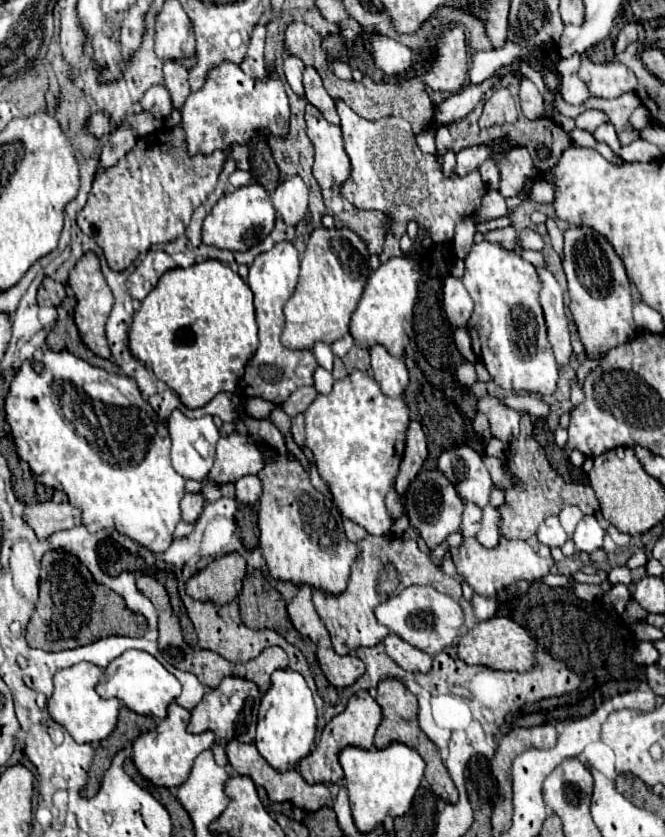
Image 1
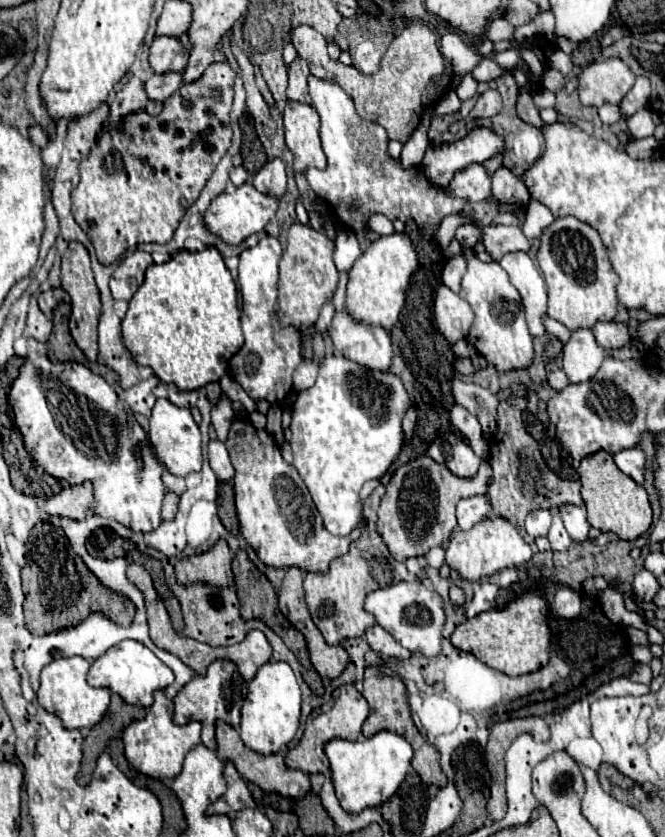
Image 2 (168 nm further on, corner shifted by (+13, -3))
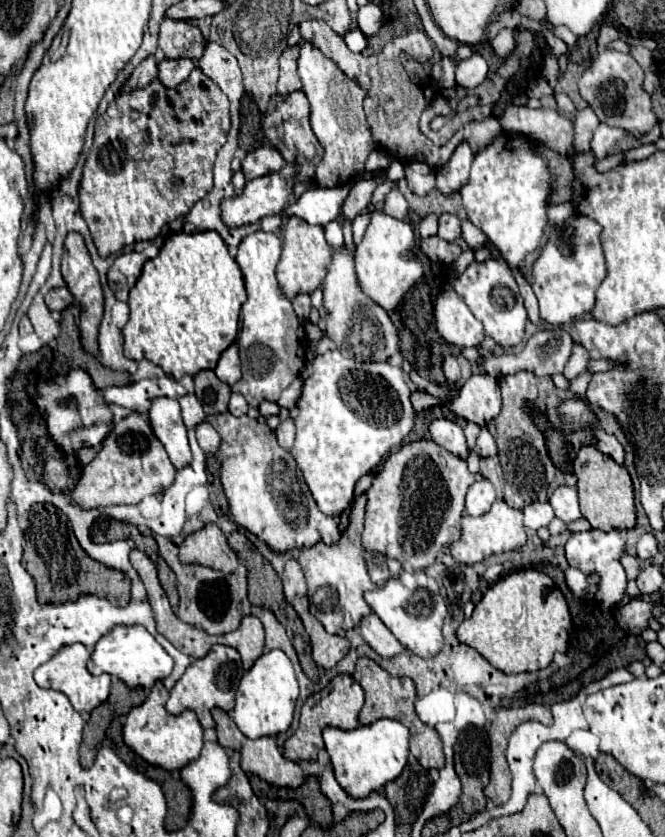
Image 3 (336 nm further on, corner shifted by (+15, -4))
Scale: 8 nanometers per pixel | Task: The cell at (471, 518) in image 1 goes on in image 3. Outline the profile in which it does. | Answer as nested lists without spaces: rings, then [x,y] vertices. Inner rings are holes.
[[[477,480],[469,492],[465,502],[465,512],[469,516],[481,516],[489,512],[489,506],[495,502],[495,488],[489,480]]]

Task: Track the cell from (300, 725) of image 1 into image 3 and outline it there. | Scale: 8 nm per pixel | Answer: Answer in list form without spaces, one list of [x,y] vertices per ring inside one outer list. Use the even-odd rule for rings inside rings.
[[[281,650],[265,652],[261,658],[257,658],[253,668],[243,674],[239,682],[235,708],[233,708],[233,720],[247,738],[277,736],[289,730],[297,696],[299,696],[299,686],[297,686],[291,660]]]

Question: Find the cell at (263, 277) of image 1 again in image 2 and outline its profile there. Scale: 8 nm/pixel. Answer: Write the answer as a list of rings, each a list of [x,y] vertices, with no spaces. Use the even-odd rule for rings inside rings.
[[[265,235],[255,247],[245,249],[239,255],[237,283],[243,301],[241,329],[245,343],[229,361],[229,375],[243,385],[247,395],[255,401],[265,399],[271,405],[281,403],[289,395],[289,391],[293,389],[291,375],[303,360],[302,334],[293,326],[281,327],[277,317],[277,263],[281,259],[281,253],[283,249],[279,239]]]

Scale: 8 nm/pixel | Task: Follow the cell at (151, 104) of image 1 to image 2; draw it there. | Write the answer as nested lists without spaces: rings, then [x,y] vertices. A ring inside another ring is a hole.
[[[153,73],[149,77],[149,81],[145,83],[147,85],[147,97],[153,99],[153,101],[165,101],[167,97],[171,97],[179,85],[183,83],[183,73],[163,73],[163,75],[157,75]]]

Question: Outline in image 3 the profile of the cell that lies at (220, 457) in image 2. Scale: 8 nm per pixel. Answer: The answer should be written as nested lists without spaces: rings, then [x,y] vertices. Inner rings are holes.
[[[201,422],[195,428],[195,432],[197,432],[197,442],[199,442],[199,446],[203,448],[205,454],[217,454],[219,452],[219,440],[221,438],[219,438],[219,434],[215,432],[215,428],[211,424]]]

